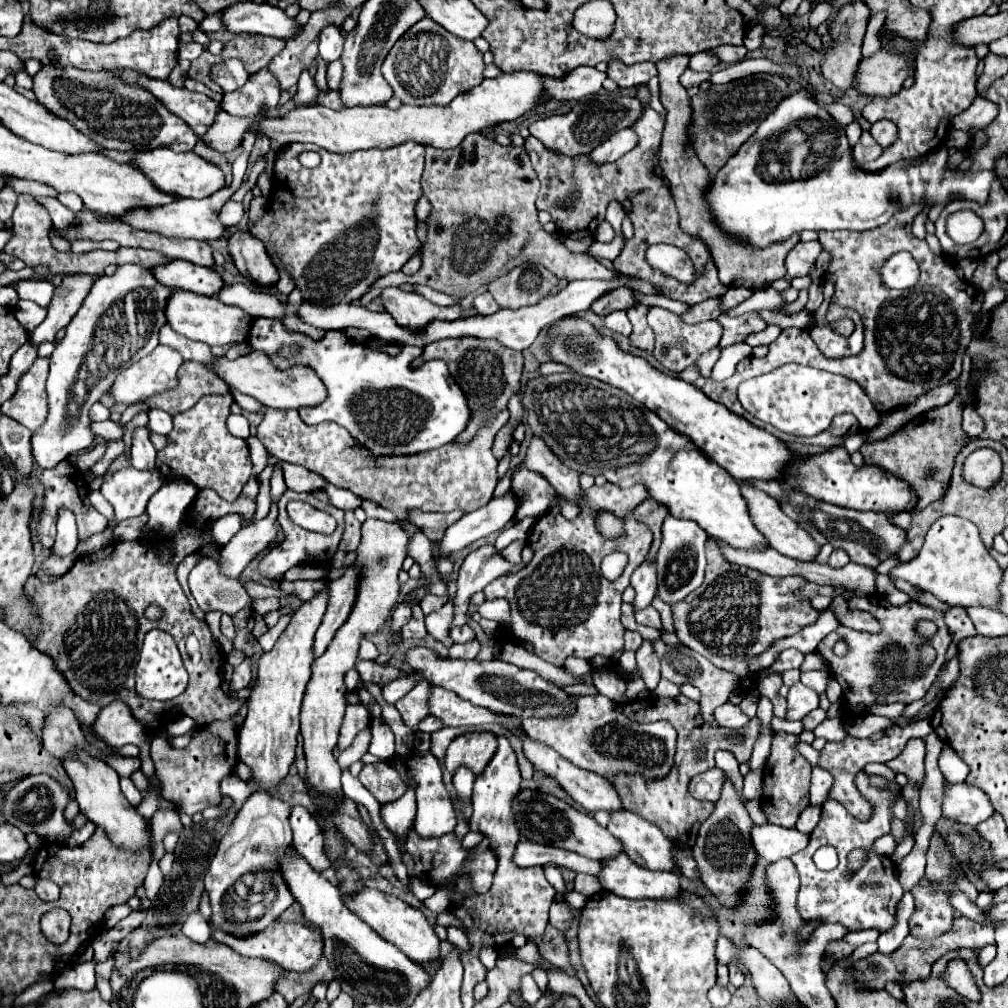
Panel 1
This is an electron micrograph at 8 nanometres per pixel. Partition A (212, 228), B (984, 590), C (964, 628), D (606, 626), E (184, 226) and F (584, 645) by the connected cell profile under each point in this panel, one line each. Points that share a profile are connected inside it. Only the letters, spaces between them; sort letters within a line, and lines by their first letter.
A E
B
C
D F

